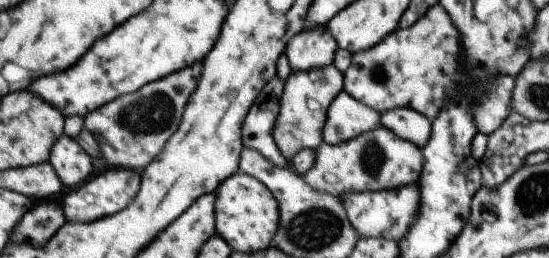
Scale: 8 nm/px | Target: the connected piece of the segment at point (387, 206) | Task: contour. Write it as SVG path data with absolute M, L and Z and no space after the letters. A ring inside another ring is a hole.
M413 184L385 191L347 193L340 198L340 202L347 221L358 236L363 238L381 237L397 242L407 233L409 225L417 217L419 189L417 184Z

